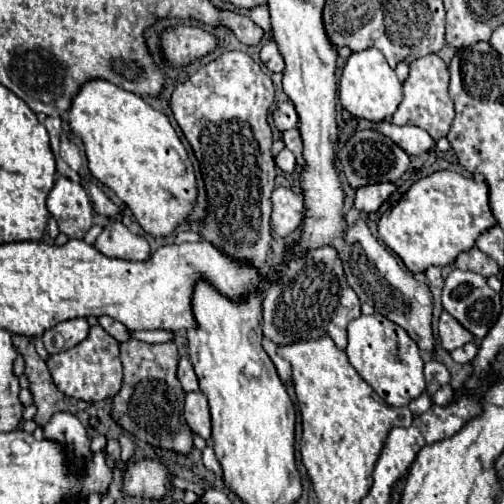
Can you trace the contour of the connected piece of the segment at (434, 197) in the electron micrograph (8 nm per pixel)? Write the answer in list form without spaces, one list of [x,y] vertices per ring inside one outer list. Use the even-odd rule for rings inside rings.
[[[439,170],[413,182],[399,202],[387,214],[381,214],[377,232],[415,274],[433,264],[447,266],[455,262],[459,252],[471,250],[477,236],[495,224],[497,220],[489,210],[489,188],[485,182],[465,178],[457,172]]]

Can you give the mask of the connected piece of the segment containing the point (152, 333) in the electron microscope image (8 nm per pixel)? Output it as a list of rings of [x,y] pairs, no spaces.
[[[133,330],[131,336],[143,342],[169,342],[175,338],[175,334],[169,330]]]

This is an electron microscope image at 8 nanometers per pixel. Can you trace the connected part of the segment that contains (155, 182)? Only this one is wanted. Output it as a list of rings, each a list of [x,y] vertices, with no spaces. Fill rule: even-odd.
[[[91,80],[73,98],[69,122],[83,138],[91,174],[133,210],[141,228],[153,236],[173,234],[195,206],[197,184],[195,174],[187,172],[189,154],[169,118],[133,92],[107,80]]]

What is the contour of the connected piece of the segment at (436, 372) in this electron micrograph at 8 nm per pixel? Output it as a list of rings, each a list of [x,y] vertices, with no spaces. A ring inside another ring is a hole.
[[[436,360],[425,362],[424,377],[427,385],[430,387],[426,388],[426,390],[430,394],[435,393],[439,389],[439,386],[449,385],[451,380],[450,372],[446,366]]]

